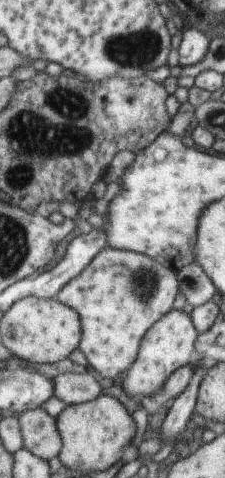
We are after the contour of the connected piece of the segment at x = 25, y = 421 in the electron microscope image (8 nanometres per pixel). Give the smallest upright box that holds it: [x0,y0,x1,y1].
[17,408,60,460]

